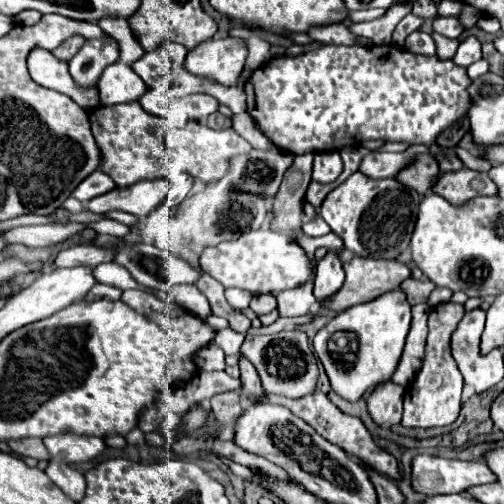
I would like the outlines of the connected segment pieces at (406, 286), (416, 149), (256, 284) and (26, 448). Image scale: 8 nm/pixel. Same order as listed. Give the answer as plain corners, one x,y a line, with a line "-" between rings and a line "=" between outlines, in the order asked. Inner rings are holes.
406,279
406,281
402,281
402,285
400,285
400,289
406,293
406,299
408,299
408,303
410,305
418,305
418,303
426,303
426,299
428,299
428,295
432,293
432,289
434,289
436,285
432,283
432,281
418,281
418,279
=
412,145
404,153
386,153
386,151
372,151
362,159
360,173
370,179
384,179
396,177
400,169
404,169
418,153
428,153
430,145
=
258,229
240,235
234,241
222,241
214,247
206,247
200,255
200,267
204,273
220,281
224,287
246,289
254,295
280,293
284,289
296,289
314,279
314,263
306,251
294,243
288,235
272,229
=
26,437
26,439
8,441
8,445
12,447
12,451
16,451
22,457
34,457
38,461
50,461
50,453
48,453
48,449
44,447
44,443
40,439

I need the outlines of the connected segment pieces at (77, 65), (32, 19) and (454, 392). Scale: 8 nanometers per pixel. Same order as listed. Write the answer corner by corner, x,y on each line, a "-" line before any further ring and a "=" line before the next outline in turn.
104,35
100,39
86,39
82,49
70,59
70,75
82,87
94,87
102,71
118,61
116,39
=
22,11
22,13
18,13
16,17
14,17
14,21
16,23
22,23
22,25
34,25
34,23
38,23
40,21
40,13
38,11
=
448,301
432,309
430,319
428,319
430,333
428,333
428,343
426,343
426,357
424,357
420,373
416,375
414,383
406,389
406,395
404,395
404,417
402,417
404,427
430,429
430,427
450,425
458,419
464,381
450,355
450,337
456,331
462,317
464,317
464,307
458,303

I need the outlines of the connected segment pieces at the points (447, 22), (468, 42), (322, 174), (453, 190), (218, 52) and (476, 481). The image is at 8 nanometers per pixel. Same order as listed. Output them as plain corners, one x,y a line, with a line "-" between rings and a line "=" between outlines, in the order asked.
438,17
438,19
434,19
434,31
440,33
440,35
444,35
444,37
458,39
464,33
464,27
454,17
=
466,37
462,43
460,43
460,47
458,47
458,51
456,51
456,55
454,55
454,65
458,65
458,67
468,67
468,65
472,65
474,61
478,61
478,59
482,59
482,51
480,51
480,41
476,39
476,37
=
320,151
314,157
312,179
318,183
332,183
342,173
342,157
338,151
=
462,167
458,171
438,175
432,185
432,193
444,197
450,203
466,203
468,199
480,195
496,195
496,185
488,177
488,173
=
226,37
222,41
204,41
198,47
194,47
184,67
188,73
196,77
214,79
220,85
232,87
238,85
238,77
244,69
246,61
246,47
242,39
=
418,455
412,461
412,487
428,497
446,493
464,493
470,487
494,483
496,475
488,465
476,461
444,459

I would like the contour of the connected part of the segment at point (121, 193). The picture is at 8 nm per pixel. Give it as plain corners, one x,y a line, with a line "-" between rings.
156,179
148,183
136,183
136,187
116,187
114,191
106,195
98,195
82,205
84,211
90,213
104,213
124,207
124,211
136,217
144,217
166,199
168,189
170,189
168,179

